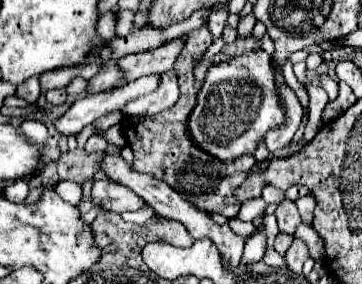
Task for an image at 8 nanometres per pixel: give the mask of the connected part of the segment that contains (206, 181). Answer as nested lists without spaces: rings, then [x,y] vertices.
[[[197,29],[185,35],[185,45],[173,65],[179,77],[179,101],[157,115],[145,115],[145,117],[129,117],[125,115],[121,121],[123,135],[127,139],[127,145],[133,149],[133,167],[141,169],[141,173],[149,173],[165,183],[169,183],[181,197],[189,197],[193,205],[199,209],[209,209],[209,213],[221,213],[225,217],[237,217],[239,205],[233,197],[233,191],[247,179],[243,173],[225,173],[225,163],[217,161],[209,153],[201,151],[199,147],[193,147],[193,141],[187,133],[187,117],[197,101],[197,91],[193,87],[193,67],[201,59],[201,55],[207,51],[207,47],[213,43],[209,29]]]

